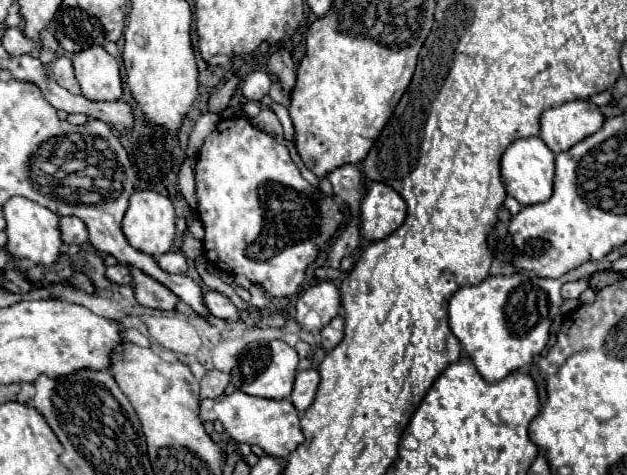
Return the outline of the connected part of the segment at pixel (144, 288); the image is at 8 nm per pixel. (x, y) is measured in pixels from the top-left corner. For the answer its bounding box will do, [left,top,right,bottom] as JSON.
[129,267,177,311]

